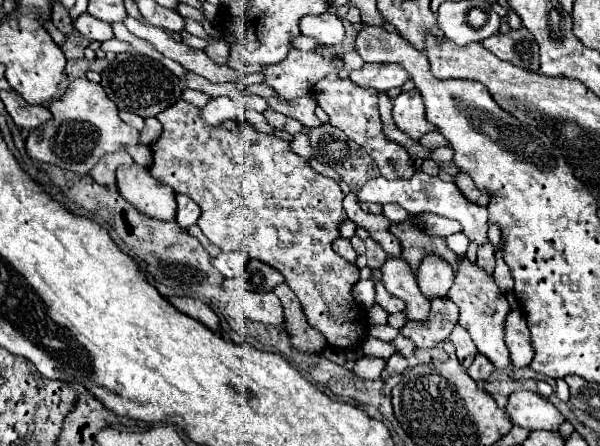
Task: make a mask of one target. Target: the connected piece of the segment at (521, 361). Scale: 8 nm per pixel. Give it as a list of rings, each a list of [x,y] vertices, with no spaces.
[[[510,311],[504,321],[504,333],[506,333],[506,347],[510,351],[510,359],[514,367],[528,367],[528,363],[534,357],[532,345],[530,345],[530,331],[526,327],[526,319],[522,311]]]

